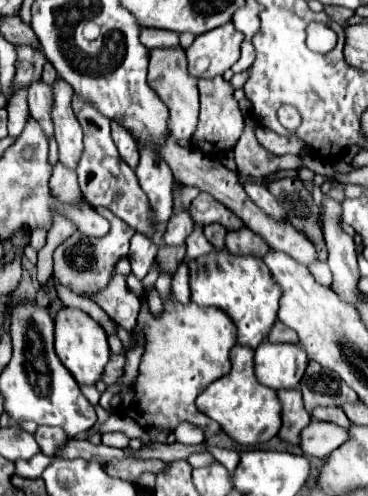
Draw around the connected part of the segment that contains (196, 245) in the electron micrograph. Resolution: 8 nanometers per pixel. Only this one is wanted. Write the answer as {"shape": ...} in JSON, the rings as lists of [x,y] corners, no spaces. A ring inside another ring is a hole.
{"shape":[[[196,227],[194,231],[192,231],[192,235],[186,239],[186,257],[188,257],[188,261],[190,259],[198,259],[198,257],[202,257],[202,255],[208,255],[210,251],[214,251],[214,247],[208,243],[208,239],[204,237],[204,233],[202,233],[202,229],[200,227]]]}

